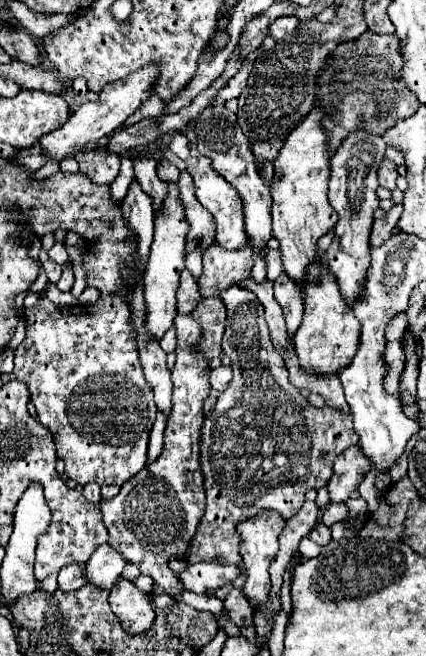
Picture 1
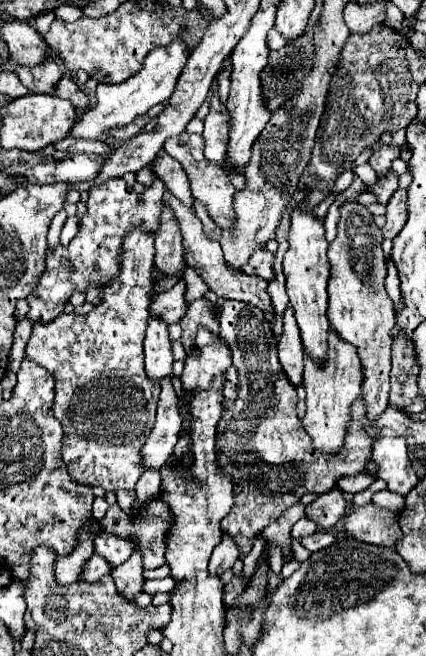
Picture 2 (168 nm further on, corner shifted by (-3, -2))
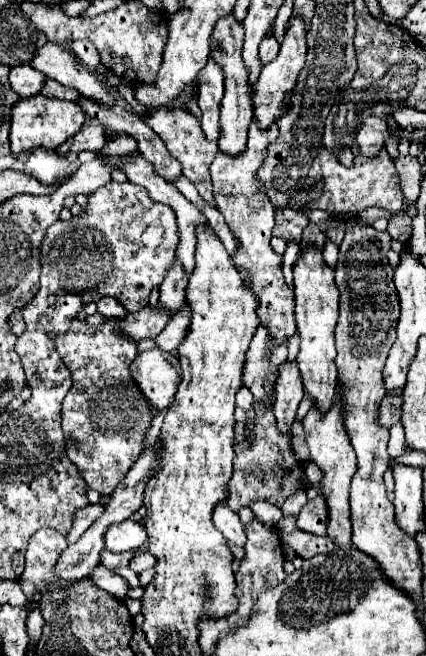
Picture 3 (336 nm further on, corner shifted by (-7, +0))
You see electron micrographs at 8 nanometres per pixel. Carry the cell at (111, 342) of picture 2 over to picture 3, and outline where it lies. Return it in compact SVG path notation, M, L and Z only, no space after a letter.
M74 318L64 336L56 336L56 348L72 372L72 388L62 404L62 430L68 440L68 458L78 466L86 484L102 496L114 492L130 466L140 458L152 410L128 374L136 358L136 342L126 340L116 328L116 320L89 326Z

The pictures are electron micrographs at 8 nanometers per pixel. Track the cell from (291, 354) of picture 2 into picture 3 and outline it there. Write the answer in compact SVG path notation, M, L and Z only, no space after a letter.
M282 364L276 382L276 402L274 402L274 416L282 434L290 434L302 396L304 386L300 384L300 372L296 364Z

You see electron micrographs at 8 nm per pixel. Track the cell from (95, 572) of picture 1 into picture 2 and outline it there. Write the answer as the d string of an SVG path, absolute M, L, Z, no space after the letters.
M102 530L94 538L94 554L106 558L110 568L116 568L116 566L120 566L120 562L126 562L130 558L132 550L134 550L132 542L118 538L114 534L102 532Z

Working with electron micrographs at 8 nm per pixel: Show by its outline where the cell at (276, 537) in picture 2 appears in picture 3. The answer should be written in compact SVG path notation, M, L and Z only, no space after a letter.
M304 490L288 496L288 500L284 500L284 504L282 504L284 516L296 516L306 502L308 502L308 498L306 498L306 492Z

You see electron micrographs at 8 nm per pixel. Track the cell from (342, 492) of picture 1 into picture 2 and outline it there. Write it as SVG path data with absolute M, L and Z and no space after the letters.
M336 486L334 490L320 494L306 510L306 516L314 520L320 528L334 526L346 512L346 498L344 492Z

